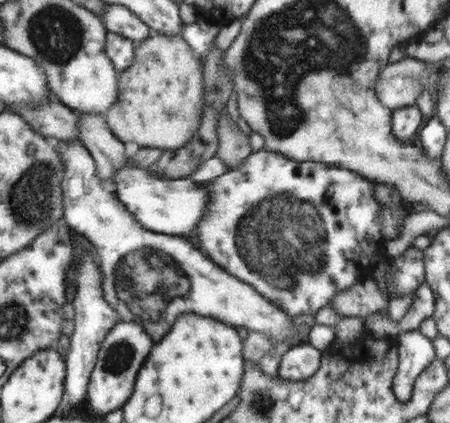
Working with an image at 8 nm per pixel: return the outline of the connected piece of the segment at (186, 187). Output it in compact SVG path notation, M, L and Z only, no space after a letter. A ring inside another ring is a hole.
M131 159L115 177L115 194L137 216L144 228L160 234L197 236L199 224L209 214L209 190L191 177L166 179L132 164Z

